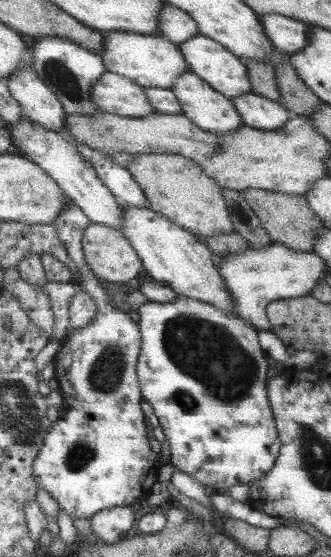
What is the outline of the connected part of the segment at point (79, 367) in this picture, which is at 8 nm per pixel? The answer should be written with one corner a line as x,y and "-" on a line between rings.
66,198
65,206
54,223
69,256
79,265
79,273
83,278
81,289
86,290
97,301
99,316
82,329
70,331
53,361
54,378
66,403
62,408
63,415
55,421
51,432
46,436
44,447
33,466
33,478
37,486
50,493
58,501
61,510
74,521
89,517
91,519
108,508
131,506
140,502
156,490
162,461
151,437
148,417
142,408
144,399
137,372
143,344
139,322
134,323
128,314
114,306
112,298
99,283
99,277
85,260
83,239
91,222
86,212
73,199

